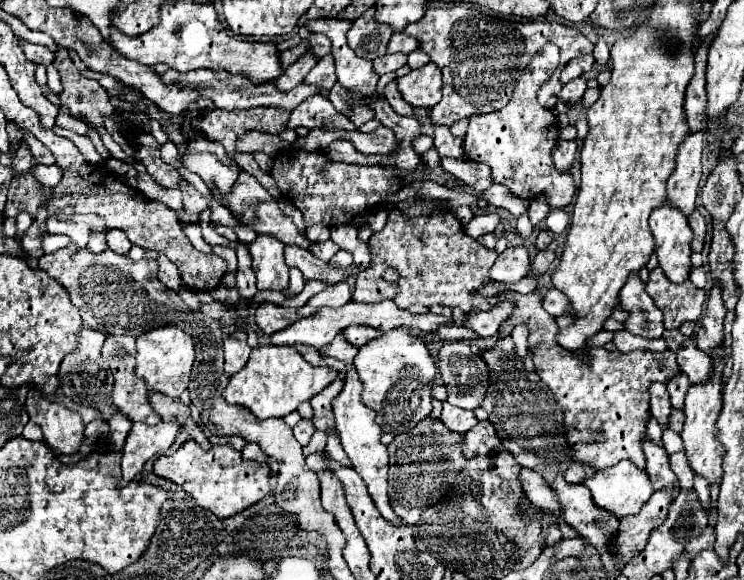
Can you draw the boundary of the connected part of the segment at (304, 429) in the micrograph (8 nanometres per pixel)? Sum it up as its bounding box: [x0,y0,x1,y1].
[294,420,314,446]

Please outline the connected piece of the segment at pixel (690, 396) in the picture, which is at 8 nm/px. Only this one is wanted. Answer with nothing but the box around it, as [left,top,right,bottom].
[680,348,726,484]

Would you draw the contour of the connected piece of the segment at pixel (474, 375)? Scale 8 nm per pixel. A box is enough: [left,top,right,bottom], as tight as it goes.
[438,340,488,410]

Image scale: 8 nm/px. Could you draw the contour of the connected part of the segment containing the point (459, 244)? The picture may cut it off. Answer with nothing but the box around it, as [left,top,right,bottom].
[352,210,498,314]

